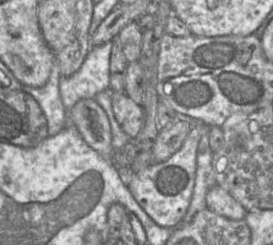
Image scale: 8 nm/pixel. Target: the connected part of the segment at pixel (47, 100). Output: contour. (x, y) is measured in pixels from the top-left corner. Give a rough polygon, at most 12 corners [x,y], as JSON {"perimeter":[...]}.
{"perimeter":[[54,58],[44,86],[22,87],[42,109],[48,136],[67,124],[59,91],[59,63]]}

